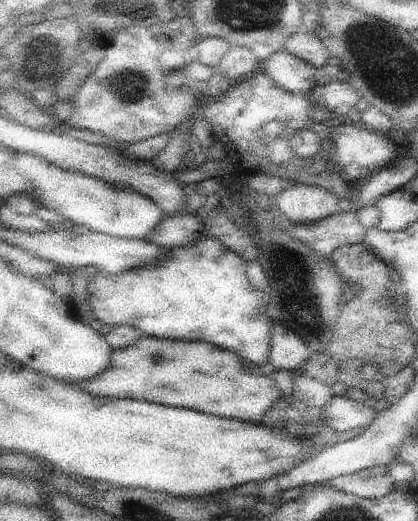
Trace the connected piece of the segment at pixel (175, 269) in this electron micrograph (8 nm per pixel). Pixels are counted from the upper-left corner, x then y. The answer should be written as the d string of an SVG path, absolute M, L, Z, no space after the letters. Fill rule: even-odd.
M201 235L199 241L185 247L171 248L172 254L165 263L127 271L125 275L113 277L95 272L88 283L89 305L95 318L103 325L119 327L135 326L147 337L173 339L173 341L203 341L227 349L257 367L270 362L273 322L269 319L269 295L257 291L247 279L249 263L233 251L223 247L219 239Z

